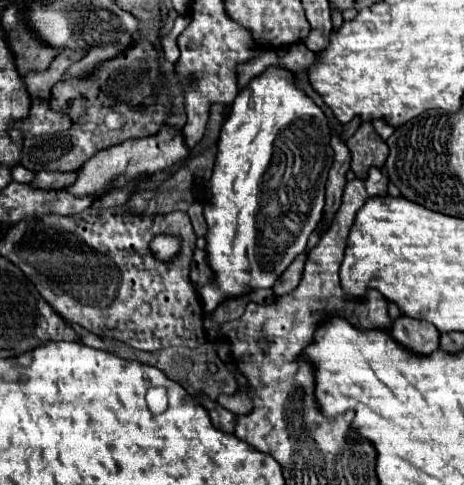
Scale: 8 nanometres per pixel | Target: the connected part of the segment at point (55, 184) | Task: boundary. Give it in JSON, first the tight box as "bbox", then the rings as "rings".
{"bbox":[32,172,76,188],"rings":[[[36,172],[32,184],[40,188],[66,188],[72,186],[76,172]]]}

